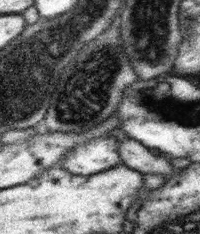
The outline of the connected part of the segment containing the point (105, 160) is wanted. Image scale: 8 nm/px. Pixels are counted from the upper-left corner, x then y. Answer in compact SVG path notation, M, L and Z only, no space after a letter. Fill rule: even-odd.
M114 137L92 140L88 144L74 147L65 156L62 169L74 175L94 175L122 164L118 151L120 144Z

